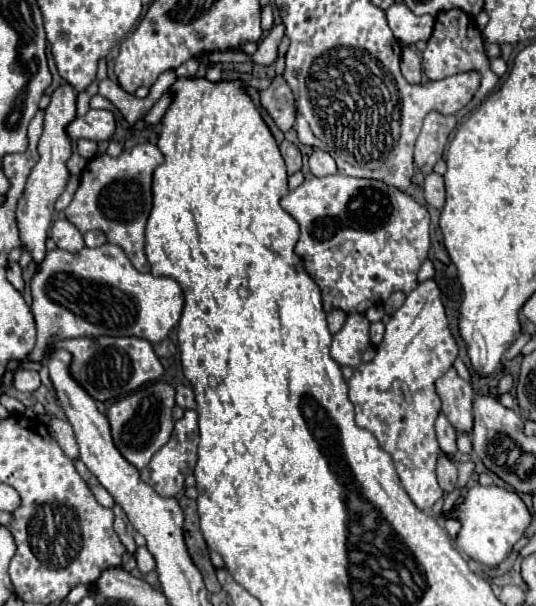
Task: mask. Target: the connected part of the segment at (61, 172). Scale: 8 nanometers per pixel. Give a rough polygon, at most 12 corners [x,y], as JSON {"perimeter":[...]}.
{"perimeter":[[61,84],[45,110],[39,162],[17,204],[23,246],[35,262],[55,200],[69,182],[67,160],[77,94]]}

